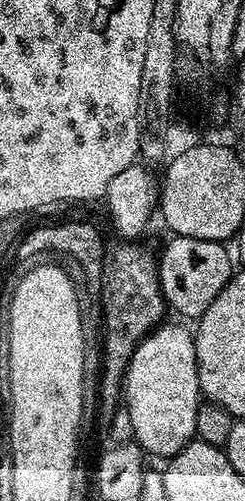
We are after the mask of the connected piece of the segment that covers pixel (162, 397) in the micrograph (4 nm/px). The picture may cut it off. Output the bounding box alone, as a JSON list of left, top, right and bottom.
[125,324,201,459]

